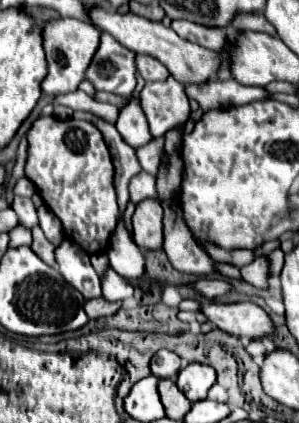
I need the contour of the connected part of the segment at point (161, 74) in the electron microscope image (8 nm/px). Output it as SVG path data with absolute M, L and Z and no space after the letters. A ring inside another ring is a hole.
M138 54L136 56L136 66L140 76L146 82L156 82L156 80L166 80L170 76L170 72L166 70L166 66L162 62L158 62L156 58L150 58L146 54Z

